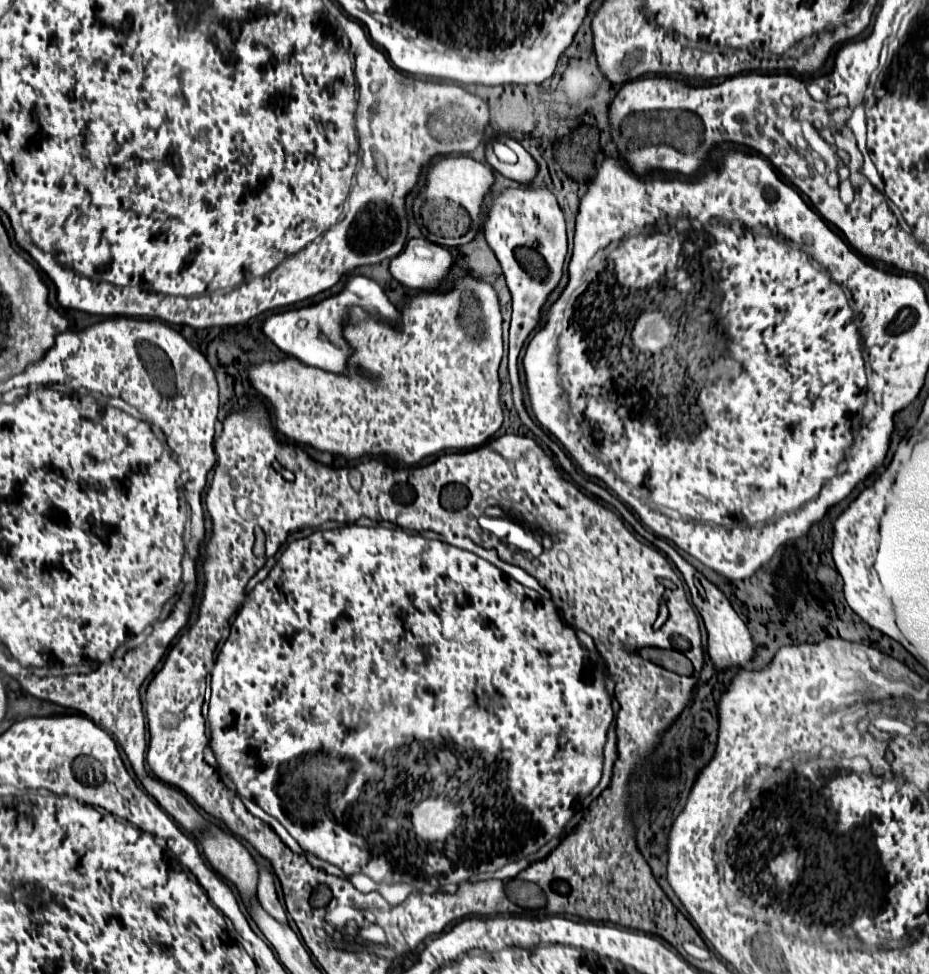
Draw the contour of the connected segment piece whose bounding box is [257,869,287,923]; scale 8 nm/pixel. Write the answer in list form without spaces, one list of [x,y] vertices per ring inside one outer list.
[[[265,869],[259,871],[259,889],[257,889],[257,899],[261,903],[261,907],[265,907],[265,911],[269,915],[273,915],[273,919],[279,919],[279,923],[287,923],[287,913],[281,907],[277,893],[275,893],[275,885],[273,885],[273,875]]]

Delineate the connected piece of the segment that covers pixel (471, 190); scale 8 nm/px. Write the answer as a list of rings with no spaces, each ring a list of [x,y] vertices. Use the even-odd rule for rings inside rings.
[[[449,155],[449,157],[443,157],[441,161],[437,161],[429,175],[427,175],[427,183],[423,187],[423,191],[417,195],[421,201],[433,201],[433,199],[449,199],[449,201],[455,201],[459,205],[463,205],[467,209],[467,213],[471,215],[473,219],[473,227],[467,235],[461,237],[461,245],[463,243],[469,243],[477,231],[479,231],[479,213],[481,213],[481,207],[483,207],[483,199],[485,195],[491,191],[495,183],[495,175],[493,175],[493,169],[489,165],[483,165],[467,155]]]

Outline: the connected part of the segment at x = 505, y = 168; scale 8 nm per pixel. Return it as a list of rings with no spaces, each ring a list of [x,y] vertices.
[[[511,143],[511,145],[513,145],[515,151],[519,153],[519,161],[517,161],[515,165],[509,165],[509,163],[499,161],[497,155],[493,153],[491,145],[487,145],[487,161],[489,161],[489,165],[491,165],[495,171],[499,171],[501,175],[505,175],[505,177],[509,177],[509,179],[513,179],[513,181],[517,181],[517,183],[527,185],[527,183],[531,183],[531,181],[535,179],[535,175],[537,175],[537,171],[539,171],[539,165],[537,165],[537,161],[535,161],[521,145],[517,145],[517,143]]]

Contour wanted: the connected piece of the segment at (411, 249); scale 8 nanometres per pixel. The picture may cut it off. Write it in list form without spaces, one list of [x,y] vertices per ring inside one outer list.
[[[411,239],[407,249],[391,259],[391,275],[401,285],[417,291],[433,291],[441,287],[451,267],[451,253],[427,239]]]

